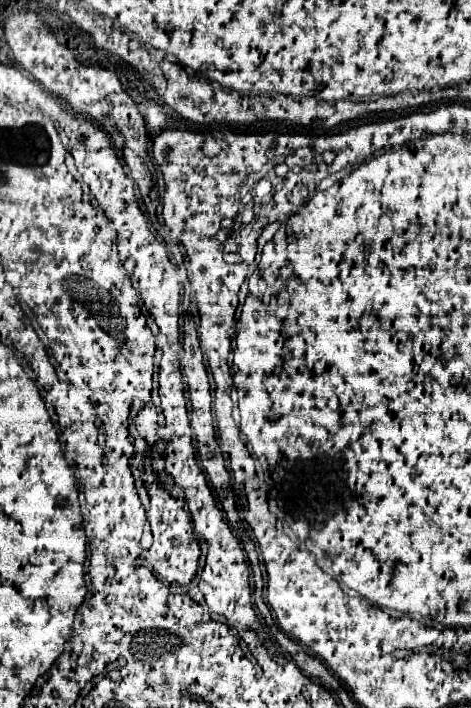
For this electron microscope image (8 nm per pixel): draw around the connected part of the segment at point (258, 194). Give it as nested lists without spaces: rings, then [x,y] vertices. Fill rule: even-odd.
[[[261,179],[256,183],[254,189],[254,203],[260,204],[265,195],[271,194],[273,192],[273,186],[267,179]]]

